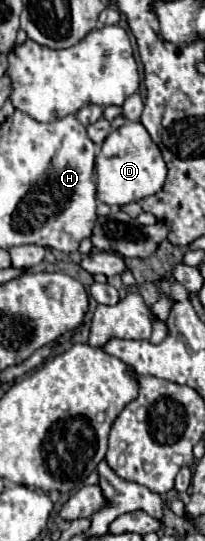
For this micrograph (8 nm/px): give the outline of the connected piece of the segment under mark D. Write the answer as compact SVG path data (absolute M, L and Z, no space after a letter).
M127 121L109 137L101 147L101 155L95 157L97 175L97 199L109 207L123 207L157 193L167 177L167 165L161 157L159 147L151 141L147 129L137 121Z

